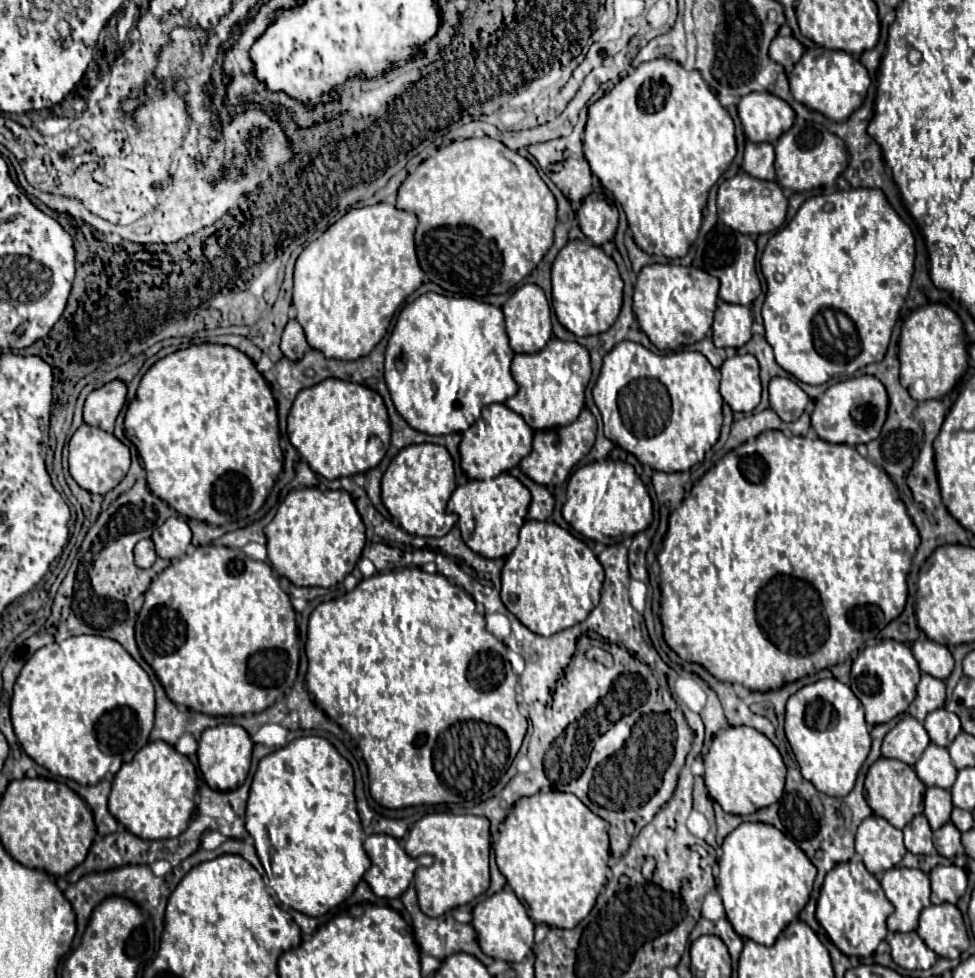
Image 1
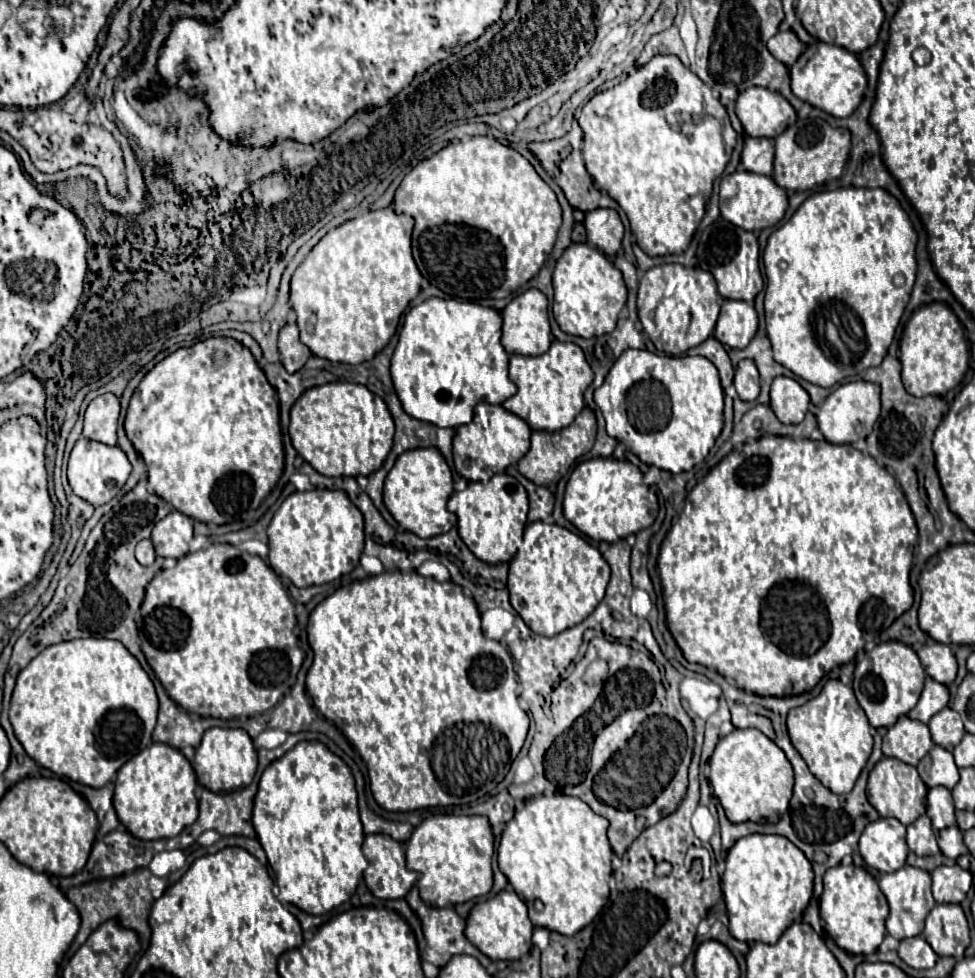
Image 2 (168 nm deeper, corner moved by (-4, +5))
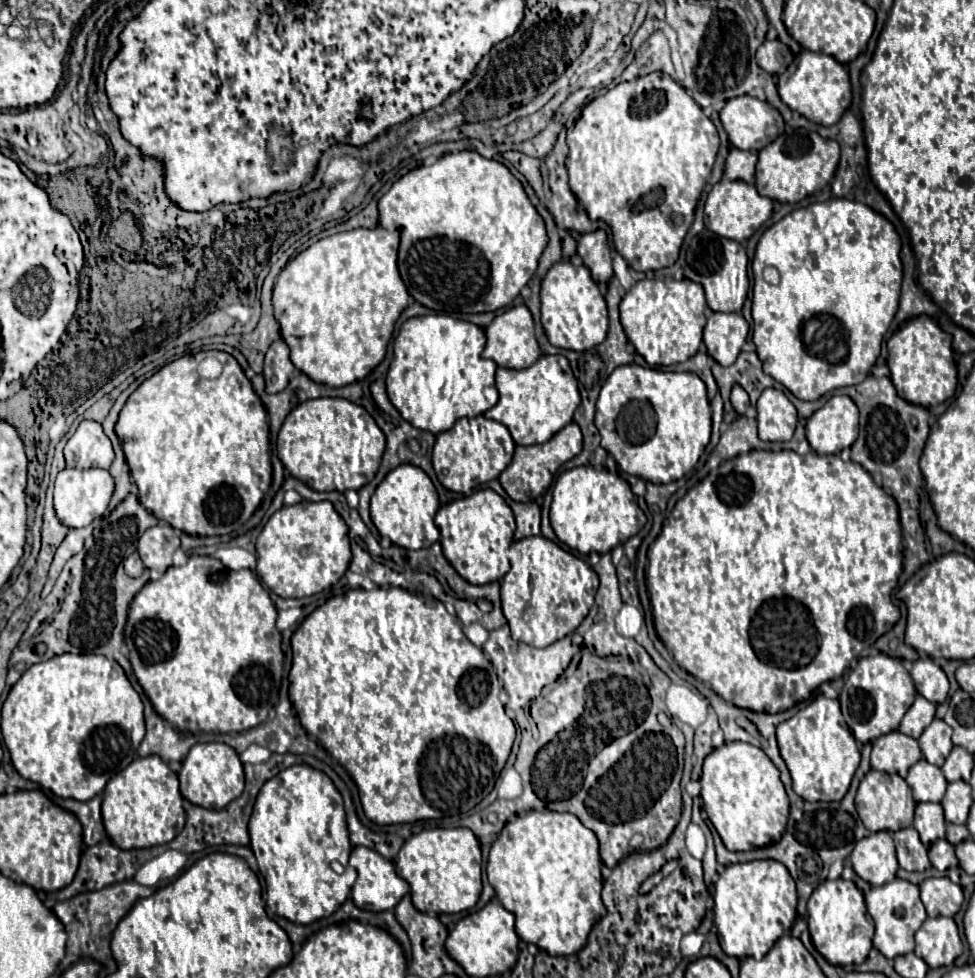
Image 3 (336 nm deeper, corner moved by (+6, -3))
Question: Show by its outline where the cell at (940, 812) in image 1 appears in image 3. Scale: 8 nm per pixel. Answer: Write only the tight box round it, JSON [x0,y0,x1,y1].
[914,802,944,846]

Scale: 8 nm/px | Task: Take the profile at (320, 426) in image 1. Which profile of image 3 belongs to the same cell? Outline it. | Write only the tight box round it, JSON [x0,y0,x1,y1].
[278,398,386,492]

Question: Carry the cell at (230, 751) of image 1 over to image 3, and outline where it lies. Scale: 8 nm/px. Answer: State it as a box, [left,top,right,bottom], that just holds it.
[180,742,244,810]

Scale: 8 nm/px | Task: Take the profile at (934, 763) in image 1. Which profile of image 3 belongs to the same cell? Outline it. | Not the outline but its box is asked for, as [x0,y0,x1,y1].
[906,758,948,802]

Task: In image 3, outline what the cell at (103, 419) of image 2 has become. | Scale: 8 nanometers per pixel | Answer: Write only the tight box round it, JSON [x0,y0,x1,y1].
[64,420,114,468]

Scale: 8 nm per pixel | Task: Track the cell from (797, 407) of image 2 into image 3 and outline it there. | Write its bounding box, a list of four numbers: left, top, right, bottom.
[756,388,796,442]

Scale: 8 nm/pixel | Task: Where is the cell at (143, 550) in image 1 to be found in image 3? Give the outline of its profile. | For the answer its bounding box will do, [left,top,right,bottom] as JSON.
[124,552,144,578]

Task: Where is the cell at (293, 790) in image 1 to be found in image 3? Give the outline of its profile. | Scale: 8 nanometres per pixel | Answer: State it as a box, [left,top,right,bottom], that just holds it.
[248,764,356,924]

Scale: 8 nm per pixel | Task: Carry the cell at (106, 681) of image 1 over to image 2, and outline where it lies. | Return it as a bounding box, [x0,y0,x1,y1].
[10,638,158,788]

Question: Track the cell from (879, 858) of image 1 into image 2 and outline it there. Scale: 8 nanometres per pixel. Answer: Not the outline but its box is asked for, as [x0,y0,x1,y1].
[860,818,906,872]

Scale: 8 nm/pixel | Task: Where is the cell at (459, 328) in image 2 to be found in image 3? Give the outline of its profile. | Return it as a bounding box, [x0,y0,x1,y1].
[386,314,498,434]

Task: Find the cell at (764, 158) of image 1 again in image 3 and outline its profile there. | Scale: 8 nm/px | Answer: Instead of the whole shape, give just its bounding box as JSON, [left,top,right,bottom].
[724,148,758,184]

